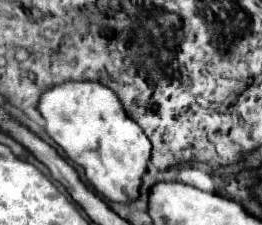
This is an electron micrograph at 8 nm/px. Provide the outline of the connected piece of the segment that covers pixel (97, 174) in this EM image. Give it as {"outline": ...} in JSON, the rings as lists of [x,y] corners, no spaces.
{"outline":[[[62,82],[44,90],[38,102],[38,112],[46,120],[48,136],[66,152],[66,156],[80,164],[88,182],[114,202],[134,200],[142,184],[142,174],[148,168],[152,144],[142,128],[128,118],[118,96],[100,82]]]}

